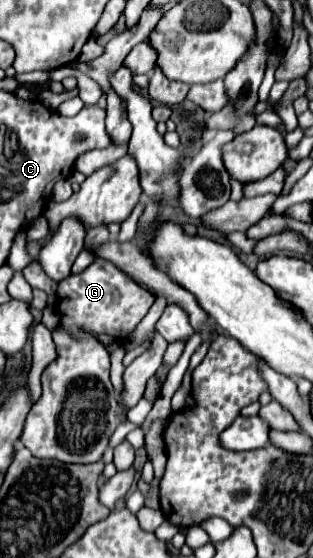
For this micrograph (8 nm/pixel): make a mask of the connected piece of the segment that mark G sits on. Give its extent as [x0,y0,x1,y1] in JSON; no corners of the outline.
[20,259,154,463]

